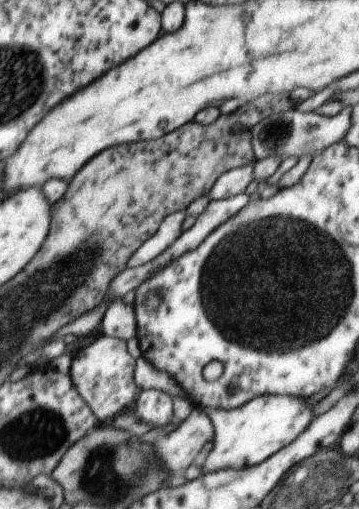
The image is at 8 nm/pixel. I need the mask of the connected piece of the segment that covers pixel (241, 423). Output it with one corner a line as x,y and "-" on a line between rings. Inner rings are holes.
265,395
256,397
248,404
237,409
207,409
204,412
212,420
216,429
213,437
213,449
203,461
203,474
216,472
226,467
242,469
263,464
268,457
275,455
279,449
291,444
299,433
313,423
313,409
318,405
307,402
309,397
291,397
289,395

